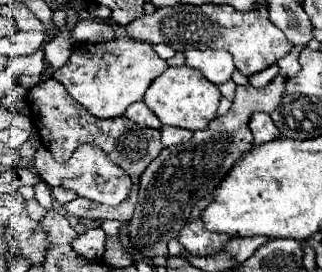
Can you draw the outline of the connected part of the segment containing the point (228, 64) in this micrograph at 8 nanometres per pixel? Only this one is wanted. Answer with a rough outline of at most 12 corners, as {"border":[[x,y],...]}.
{"border":[[186,51],[186,65],[220,85],[232,77],[226,51]]}

